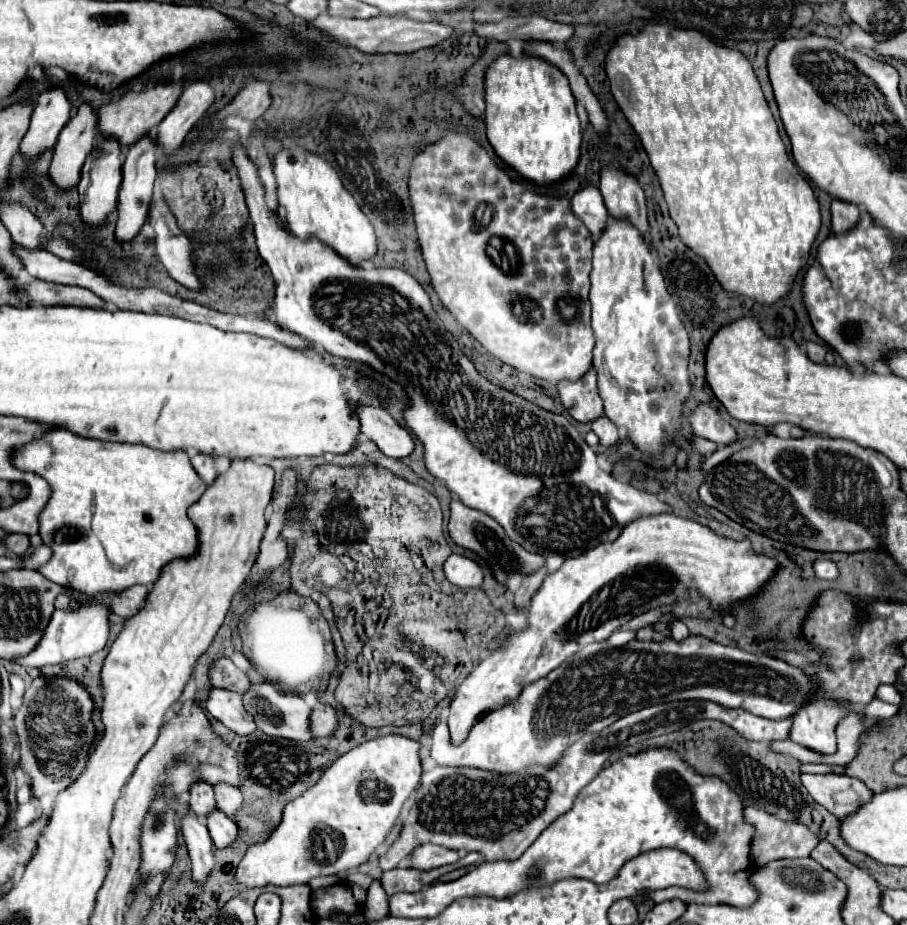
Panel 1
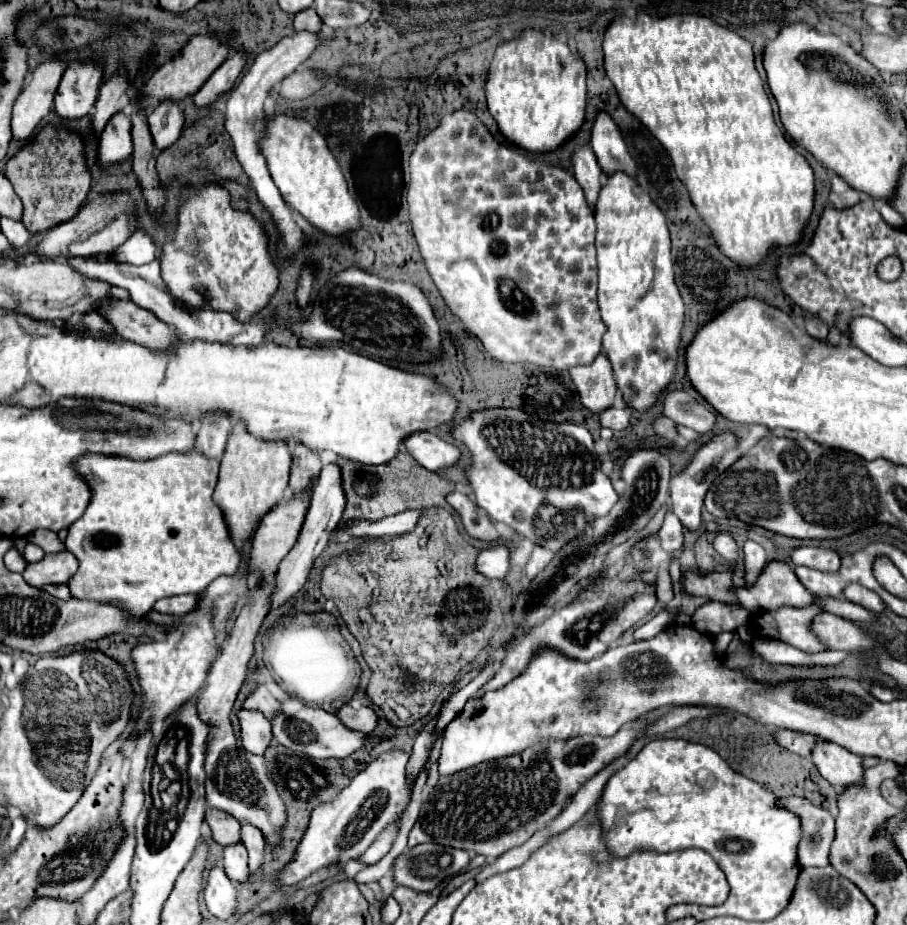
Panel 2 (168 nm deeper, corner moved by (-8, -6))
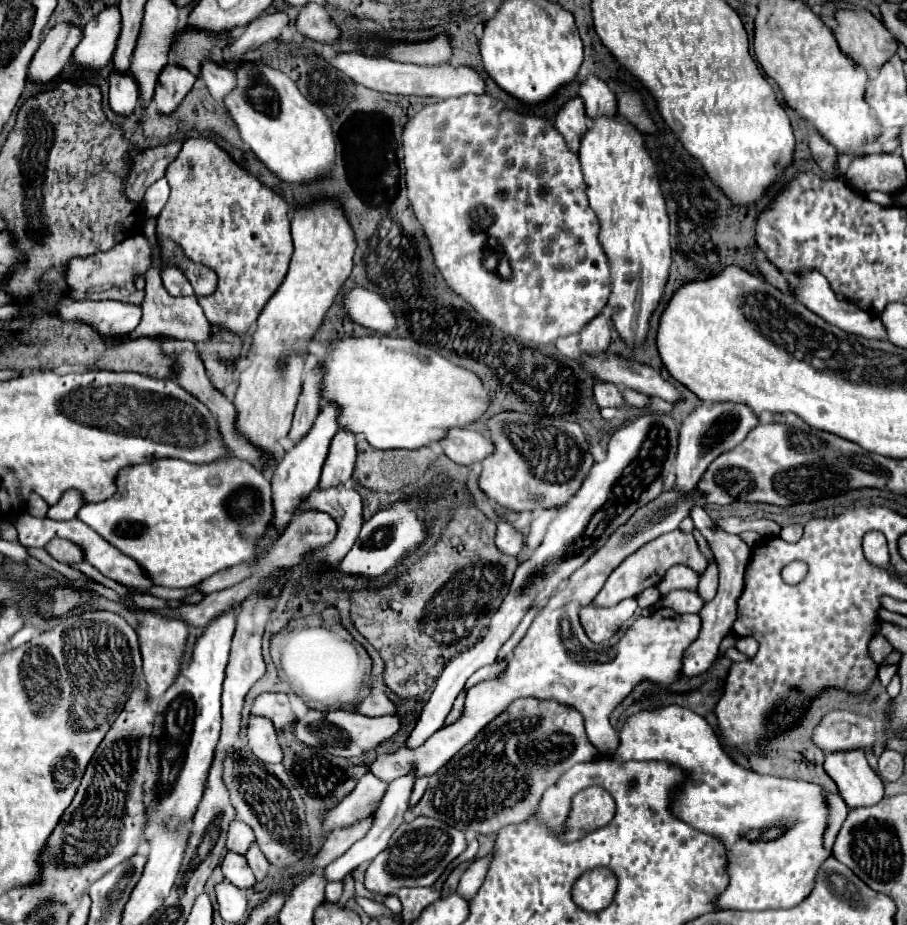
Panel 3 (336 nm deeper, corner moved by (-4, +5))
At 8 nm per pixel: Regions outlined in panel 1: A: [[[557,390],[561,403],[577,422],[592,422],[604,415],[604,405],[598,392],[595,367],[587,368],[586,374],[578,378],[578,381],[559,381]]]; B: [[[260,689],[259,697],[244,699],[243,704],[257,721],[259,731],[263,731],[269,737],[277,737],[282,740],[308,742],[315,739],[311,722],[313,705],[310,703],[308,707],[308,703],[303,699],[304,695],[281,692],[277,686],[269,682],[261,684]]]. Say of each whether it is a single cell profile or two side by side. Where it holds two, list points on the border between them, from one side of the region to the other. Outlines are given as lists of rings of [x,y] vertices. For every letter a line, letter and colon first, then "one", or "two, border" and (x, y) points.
A: one
B: one

